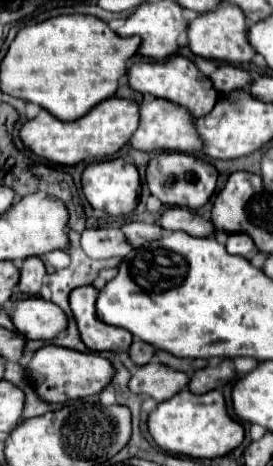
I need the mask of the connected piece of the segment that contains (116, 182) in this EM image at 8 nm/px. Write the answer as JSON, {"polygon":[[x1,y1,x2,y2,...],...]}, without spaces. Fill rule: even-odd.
{"polygon":[[109,159,109,161,97,161,87,165,87,169,83,171,83,193,87,197,87,201,91,203,93,209,105,211,113,217,119,215,127,215,131,213,141,197,141,177,137,167,131,161,125,159]]}

